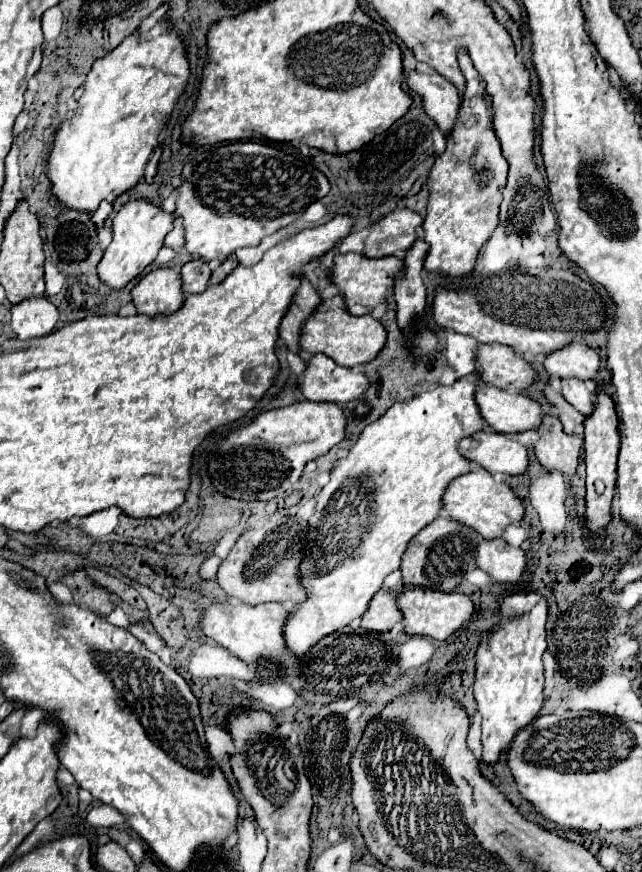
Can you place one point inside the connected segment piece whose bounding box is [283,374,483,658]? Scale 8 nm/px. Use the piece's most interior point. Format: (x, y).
(390, 485)

